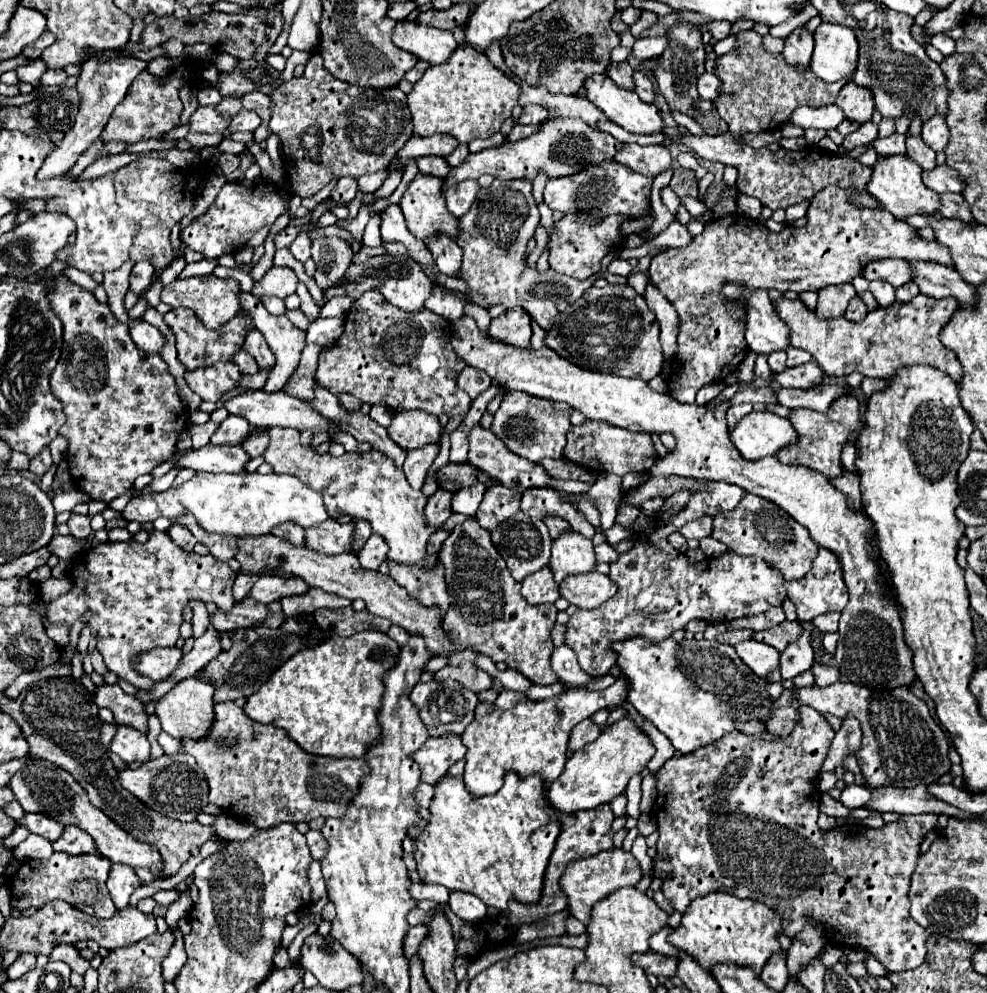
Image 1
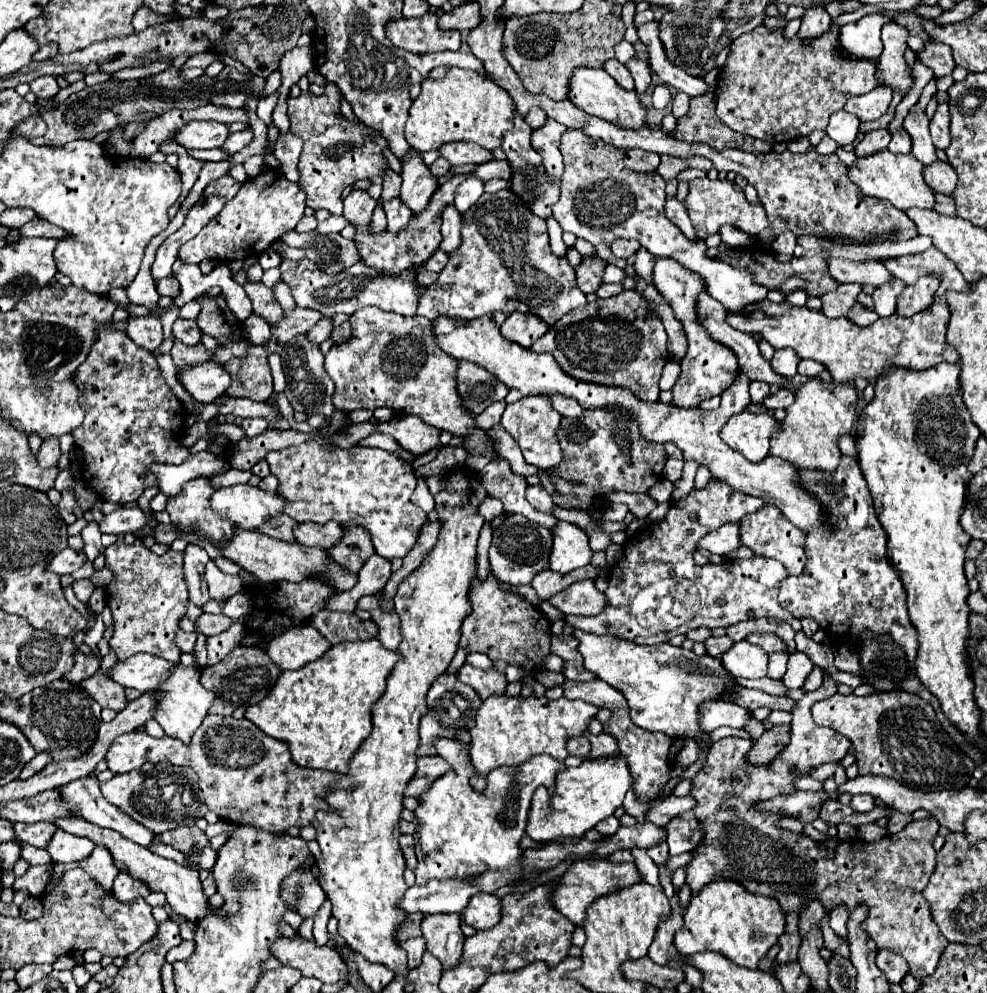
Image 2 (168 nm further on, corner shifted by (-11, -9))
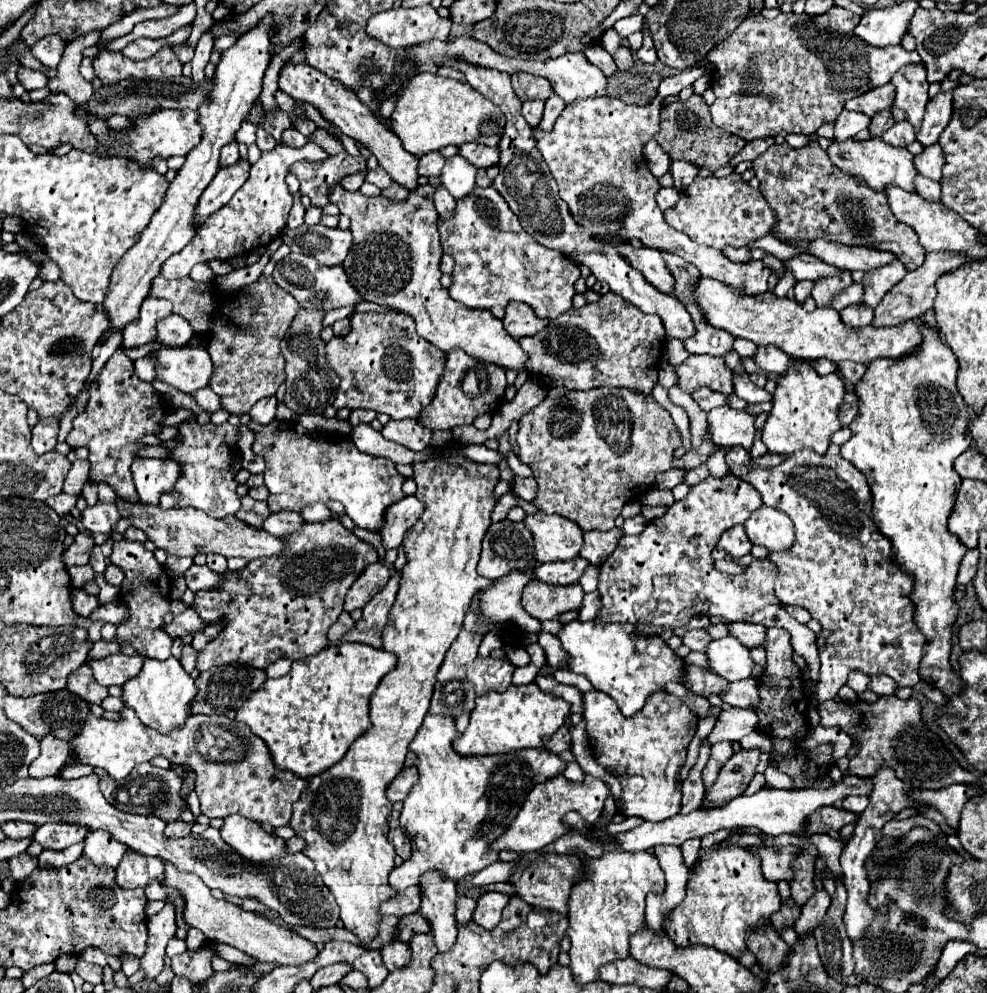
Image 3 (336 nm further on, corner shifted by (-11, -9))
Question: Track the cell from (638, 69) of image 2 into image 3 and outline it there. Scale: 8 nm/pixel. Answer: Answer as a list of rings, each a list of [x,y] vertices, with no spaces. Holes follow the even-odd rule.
[[[619,47],[617,53],[613,55],[613,59],[615,59],[615,63],[617,63],[617,67],[619,67],[621,71],[629,71],[629,69],[635,65],[635,61],[633,61],[633,51],[629,49],[629,47]]]

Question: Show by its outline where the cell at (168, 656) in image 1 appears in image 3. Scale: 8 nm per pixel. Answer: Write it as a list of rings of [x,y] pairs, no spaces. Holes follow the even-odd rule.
[[[115,653],[115,655],[109,655],[105,659],[91,661],[89,667],[93,669],[93,677],[101,685],[111,687],[111,685],[125,685],[127,679],[137,677],[141,667],[143,667],[143,661],[145,659],[141,655],[125,657],[121,653]]]

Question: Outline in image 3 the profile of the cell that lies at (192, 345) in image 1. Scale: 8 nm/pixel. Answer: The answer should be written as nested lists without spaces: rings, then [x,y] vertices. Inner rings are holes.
[[[173,313],[167,319],[159,321],[157,339],[161,343],[179,347],[179,345],[185,345],[191,337],[193,337],[193,329],[191,329],[191,325],[189,325],[187,319],[183,319],[183,317],[179,317],[179,315]]]

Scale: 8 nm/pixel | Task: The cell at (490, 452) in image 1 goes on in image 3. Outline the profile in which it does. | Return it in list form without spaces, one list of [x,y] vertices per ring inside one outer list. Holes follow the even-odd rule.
[[[389,311],[355,313],[351,317],[351,331],[327,343],[325,359],[341,379],[333,401],[335,409],[373,409],[387,413],[391,419],[419,419],[435,397],[447,355],[417,335],[411,315]]]

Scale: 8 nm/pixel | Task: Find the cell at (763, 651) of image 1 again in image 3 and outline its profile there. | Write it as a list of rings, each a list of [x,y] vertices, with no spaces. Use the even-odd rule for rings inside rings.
[[[735,637],[711,641],[707,649],[711,671],[729,681],[741,681],[751,677],[755,661],[751,659],[751,651],[743,647]]]

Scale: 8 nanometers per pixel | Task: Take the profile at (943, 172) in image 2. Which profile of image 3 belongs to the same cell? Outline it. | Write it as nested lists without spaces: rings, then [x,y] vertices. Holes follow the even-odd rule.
[[[937,143],[925,147],[921,155],[915,155],[915,169],[919,171],[919,175],[933,179],[937,183],[943,179],[943,165],[945,165],[945,155]]]

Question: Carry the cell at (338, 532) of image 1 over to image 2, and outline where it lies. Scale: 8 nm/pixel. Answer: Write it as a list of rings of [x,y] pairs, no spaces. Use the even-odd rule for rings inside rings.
[[[307,521],[307,523],[297,523],[293,527],[293,535],[295,535],[295,541],[303,543],[303,545],[317,545],[317,547],[331,547],[339,541],[339,537],[343,535],[341,531],[341,525],[337,523],[313,523],[313,521]]]

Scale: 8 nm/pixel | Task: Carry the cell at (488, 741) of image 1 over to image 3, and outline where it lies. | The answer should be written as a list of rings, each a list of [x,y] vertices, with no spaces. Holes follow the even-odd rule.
[[[535,683],[515,687],[511,685],[507,691],[497,693],[489,691],[489,695],[477,697],[475,709],[471,711],[467,731],[453,741],[453,747],[463,757],[475,755],[501,755],[513,753],[519,749],[545,749],[545,739],[549,739],[561,725],[565,725],[571,715],[571,703],[561,697],[543,693]]]

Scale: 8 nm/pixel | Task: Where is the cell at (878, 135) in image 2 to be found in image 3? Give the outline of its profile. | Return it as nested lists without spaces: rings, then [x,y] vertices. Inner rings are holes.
[[[891,109],[887,111],[881,111],[879,115],[875,115],[875,119],[871,119],[871,125],[869,125],[869,133],[871,137],[883,137],[883,133],[893,125],[893,117],[891,117]]]

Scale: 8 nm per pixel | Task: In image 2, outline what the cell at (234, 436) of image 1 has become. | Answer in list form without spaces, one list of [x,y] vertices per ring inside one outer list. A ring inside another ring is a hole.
[[[251,417],[251,419],[243,419],[243,425],[241,427],[247,433],[247,437],[255,437],[255,435],[263,433],[269,427],[269,423],[263,417]]]

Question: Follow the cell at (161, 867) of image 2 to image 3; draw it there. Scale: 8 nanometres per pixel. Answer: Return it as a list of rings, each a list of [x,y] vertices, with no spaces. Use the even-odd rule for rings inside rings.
[[[163,861],[163,863],[165,863],[165,873],[163,873],[161,883],[165,887],[177,889],[181,893],[181,897],[185,901],[185,909],[183,909],[185,923],[189,927],[197,927],[199,931],[203,931],[209,941],[227,943],[227,945],[255,957],[257,961],[271,961],[277,965],[303,965],[303,963],[315,961],[315,957],[319,955],[317,947],[311,941],[297,935],[295,931],[275,925],[273,921],[269,921],[265,917],[257,917],[255,913],[243,911],[241,907],[231,905],[225,899],[215,899],[211,895],[209,887],[201,879],[197,879],[197,875],[183,873],[173,863],[167,863],[167,861]]]

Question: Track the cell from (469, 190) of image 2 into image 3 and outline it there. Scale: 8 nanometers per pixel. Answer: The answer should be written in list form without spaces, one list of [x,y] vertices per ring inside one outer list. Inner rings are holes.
[[[461,155],[449,157],[445,167],[443,167],[443,171],[441,171],[443,187],[455,199],[463,199],[465,195],[469,195],[477,187],[475,177],[477,177],[477,167],[467,163]]]

